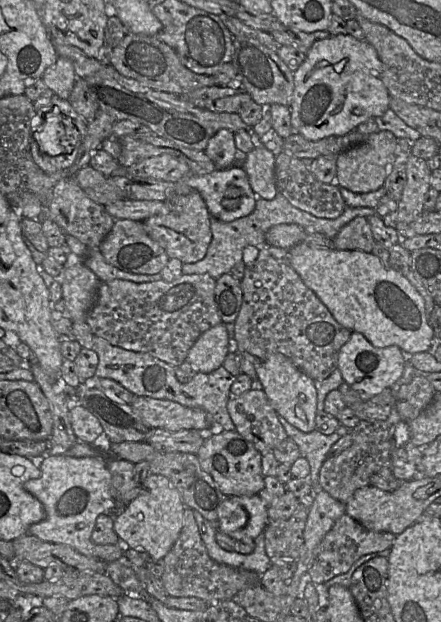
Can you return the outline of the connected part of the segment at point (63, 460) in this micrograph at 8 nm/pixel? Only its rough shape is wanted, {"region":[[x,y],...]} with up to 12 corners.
{"region":[[45,455],[24,483],[45,510],[27,533],[106,563],[91,540],[115,509],[109,458]]}

